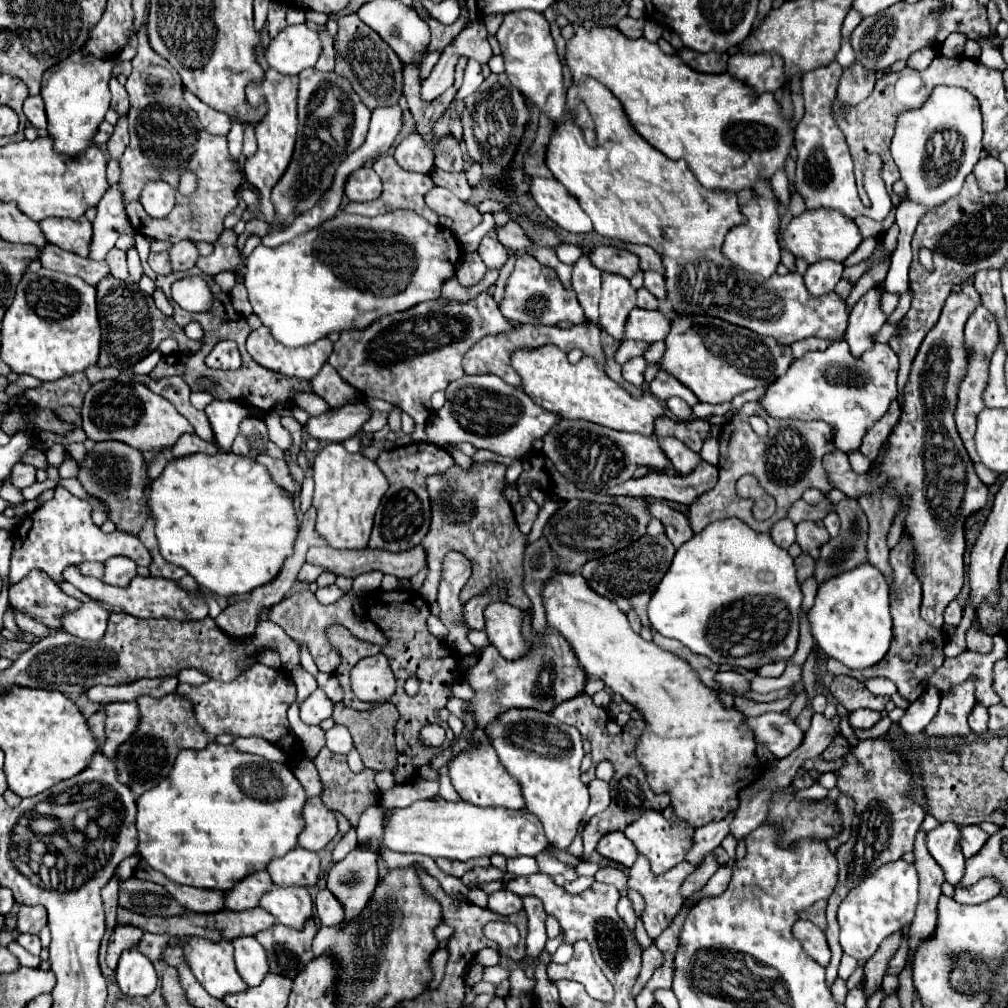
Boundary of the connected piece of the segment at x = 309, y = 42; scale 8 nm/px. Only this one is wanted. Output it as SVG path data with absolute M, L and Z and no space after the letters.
M288 26L282 30L266 50L266 58L272 68L282 74L300 74L300 70L312 68L320 58L322 42L308 26Z

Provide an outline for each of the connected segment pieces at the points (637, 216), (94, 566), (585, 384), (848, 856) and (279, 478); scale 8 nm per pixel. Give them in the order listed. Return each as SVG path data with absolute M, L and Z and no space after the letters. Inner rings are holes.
M586 78L580 82L580 86L568 88L568 106L576 110L580 102L588 106L590 116L596 124L596 148L590 148L584 142L584 136L576 124L564 122L560 128L552 132L548 152L546 152L546 164L552 170L554 178L562 182L568 188L568 192L572 192L576 200L582 204L584 212L592 218L594 230L598 234L622 242L630 242L630 244L646 244L660 254L664 264L664 278L668 286L668 300L672 302L672 310L676 314L680 316L704 314L704 316L722 318L730 324L744 326L756 334L770 336L784 346L790 346L792 342L810 336L824 338L830 342L844 340L850 312L846 302L836 292L826 294L824 298L812 298L800 274L786 274L786 276L772 274L772 278L762 282L762 278L756 278L754 274L738 272L736 266L722 266L724 236L732 226L744 222L736 194L704 188L696 180L692 170L688 170L686 162L674 162L664 154L660 154L656 148L652 148L644 138L640 138L640 134L636 134L636 130L632 130L616 96L594 78Z
M80 562L76 564L76 568L80 570L80 574L94 576L94 578L102 578L102 572L104 572L104 566L100 562Z
M542 346L536 350L518 350L512 354L512 364L516 368L516 372L522 376L522 388L524 392L542 408L556 412L564 418L580 418L580 420L588 420L600 426L608 426L612 430L622 430L622 432L638 432L644 436L652 436L654 434L654 422L656 418L664 416L664 406L660 404L660 400L656 400L652 394L644 392L642 396L632 396L630 392L626 392L620 384L616 384L614 380L610 380L606 376L606 372L598 366L598 362L592 356L582 356L576 364L568 362L568 356L564 350L560 350L558 346Z
M880 738L860 740L858 746L844 756L844 768L840 768L836 774L838 774L838 790L856 800L856 814L852 820L854 832L850 840L844 846L840 846L836 852L838 866L840 866L840 878L834 888L834 894L828 898L826 938L832 950L832 960L826 968L828 986L832 986L832 982L836 980L838 964L842 958L842 948L838 942L838 922L836 922L836 910L840 902L858 882L862 882L868 874L876 872L882 864L894 862L902 858L906 852L912 852L914 836L920 830L920 824L926 816L924 810L906 796L912 784L912 776L906 772L906 764L896 756L894 748L886 740L880 740ZM868 772L872 772L872 778L866 778Z
M260 454L260 456L256 458L256 462L264 464L264 466L270 470L274 482L280 482L280 486L282 486L284 490L288 490L288 492L294 494L294 496L300 494L302 486L292 478L290 468L288 468L288 464L286 464L284 460L276 460L276 458L270 458L268 454Z

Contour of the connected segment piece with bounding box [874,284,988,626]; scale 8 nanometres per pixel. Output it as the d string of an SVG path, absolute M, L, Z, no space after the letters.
M964 284L960 292L952 292L942 308L940 320L924 338L924 344L918 348L918 354L912 362L908 382L904 386L904 402L902 402L902 418L894 432L890 434L884 460L874 478L874 486L884 490L892 490L900 496L900 504L906 506L906 518L902 520L904 532L910 536L914 546L914 574L922 582L922 618L932 626L942 626L942 612L952 602L962 586L964 586L964 522L968 516L984 510L988 502L988 486L980 482L974 472L974 464L960 440L954 422L956 410L956 394L958 386L968 368L968 356L964 350L964 322L972 314L972 310L980 304L980 296L972 284Z

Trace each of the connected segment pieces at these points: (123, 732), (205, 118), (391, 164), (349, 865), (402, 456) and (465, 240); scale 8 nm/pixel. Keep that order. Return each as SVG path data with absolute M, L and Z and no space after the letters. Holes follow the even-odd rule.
M110 702L104 706L106 712L106 744L102 746L102 754L112 758L120 742L128 740L138 726L138 710L136 702Z
M184 90L184 100L188 102L188 106L198 114L202 126L210 132L210 134L218 134L218 136L226 136L232 128L230 118L224 112L216 112L212 108L208 108L204 102L200 102L192 92Z
M388 154L380 156L380 158L374 162L372 168L376 170L376 174L380 176L380 180L382 180L382 184L384 184L382 196L380 196L378 200L368 202L368 204L350 202L350 204L344 208L346 212L350 212L350 214L360 214L360 216L378 216L378 214L386 214L386 212L398 210L398 208L408 208L408 210L414 210L414 212L418 212L420 216L424 216L430 224L438 224L438 214L432 212L432 210L426 206L426 202L424 202L424 196L428 194L428 190L434 188L434 182L432 182L432 178L430 178L428 174L408 172L408 170L400 168L400 166L396 164L396 160L394 160L392 156L388 156ZM422 208L424 208L424 214L422 214Z
M354 848L328 872L328 890L346 910L346 920L358 916L368 904L378 882L378 852Z
M412 442L402 448L394 450L382 450L380 456L376 458L378 468L384 472L384 476L390 482L388 492L384 494L380 508L376 510L376 520L374 520L374 530L370 536L370 548L384 548L390 552L406 552L422 542L422 538L428 532L430 526L430 500L426 492L426 478L430 474L440 474L446 472L454 460L452 456L430 442Z
M490 212L484 214L482 222L476 228L458 238L462 254L476 252L482 238L488 234L494 225L493 214Z

